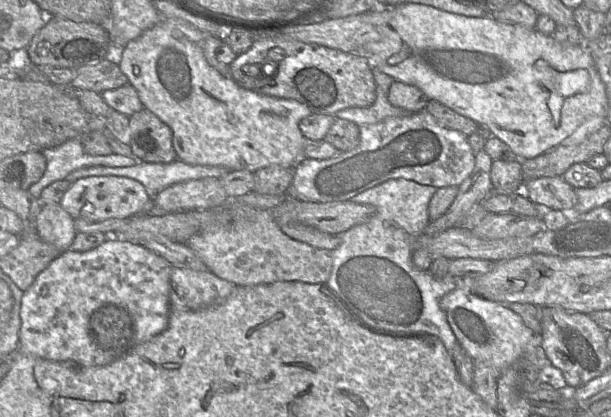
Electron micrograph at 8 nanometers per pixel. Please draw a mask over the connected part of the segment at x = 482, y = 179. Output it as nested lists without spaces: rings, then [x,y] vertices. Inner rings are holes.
[[[484,149],[475,156],[475,167],[471,175],[458,187],[454,202],[439,218],[430,220],[424,230],[425,235],[436,235],[455,227],[493,190],[490,178],[493,160]]]

